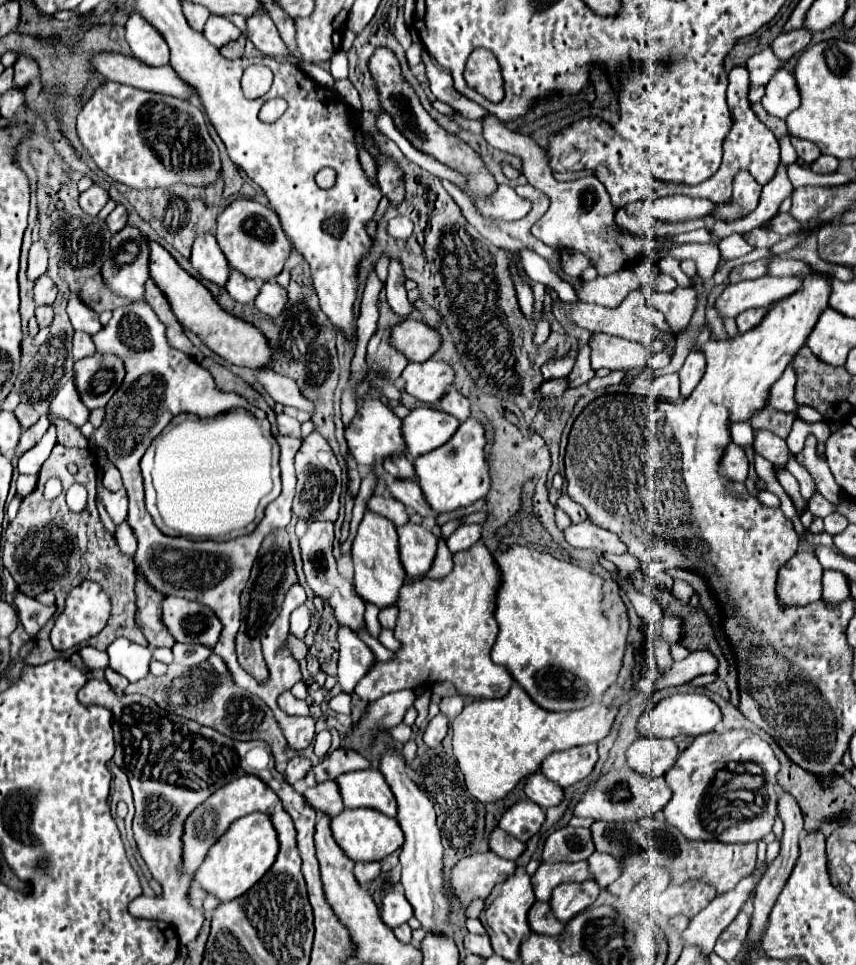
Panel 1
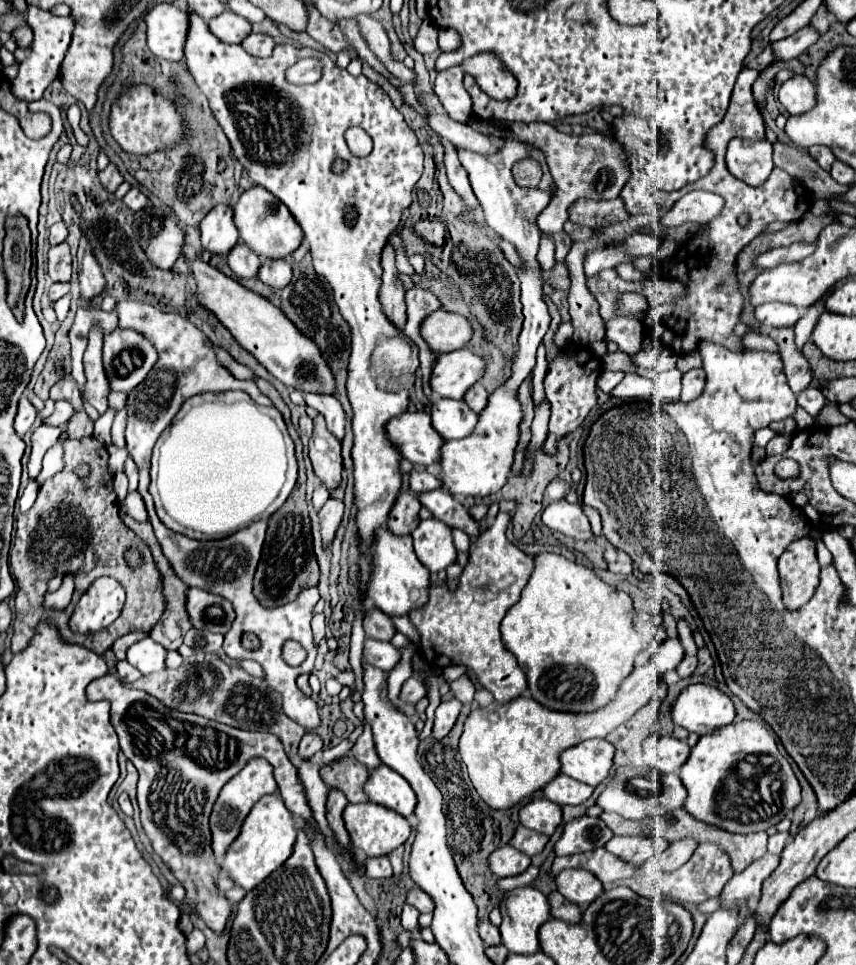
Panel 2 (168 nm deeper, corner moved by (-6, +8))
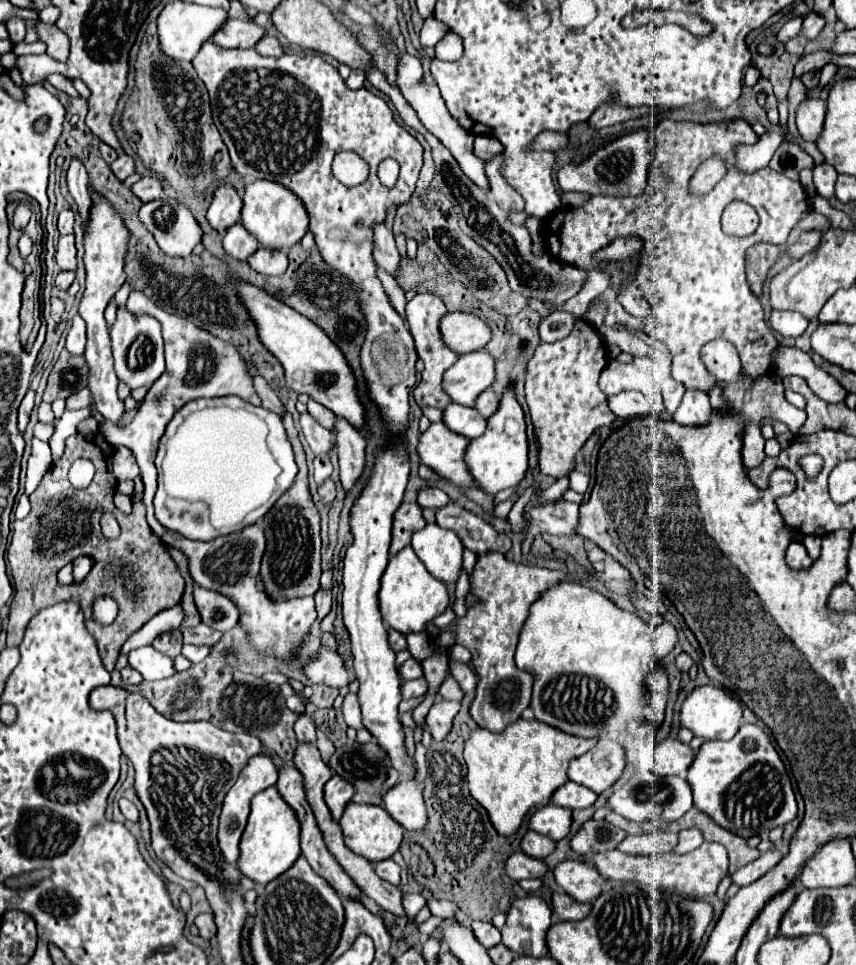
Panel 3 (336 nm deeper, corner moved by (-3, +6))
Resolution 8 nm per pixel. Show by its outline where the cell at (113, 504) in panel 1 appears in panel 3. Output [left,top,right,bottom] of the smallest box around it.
[113,447,139,481]

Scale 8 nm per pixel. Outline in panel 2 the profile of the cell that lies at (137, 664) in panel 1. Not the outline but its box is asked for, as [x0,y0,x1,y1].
[126,637,166,675]

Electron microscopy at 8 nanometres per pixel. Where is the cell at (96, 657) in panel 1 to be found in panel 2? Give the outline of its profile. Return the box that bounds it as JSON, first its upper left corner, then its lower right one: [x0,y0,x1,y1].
[112,633,146,659]

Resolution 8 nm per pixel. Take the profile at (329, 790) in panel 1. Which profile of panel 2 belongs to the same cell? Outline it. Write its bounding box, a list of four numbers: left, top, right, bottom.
[320,757,368,803]

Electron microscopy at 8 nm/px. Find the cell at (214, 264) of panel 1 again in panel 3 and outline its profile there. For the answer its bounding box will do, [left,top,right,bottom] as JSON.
[207,183,243,233]

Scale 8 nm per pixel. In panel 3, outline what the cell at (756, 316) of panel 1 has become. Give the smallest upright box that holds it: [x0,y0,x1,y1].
[771,311,809,337]

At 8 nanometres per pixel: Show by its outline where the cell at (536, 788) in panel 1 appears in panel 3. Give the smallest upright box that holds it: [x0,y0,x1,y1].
[551,781,597,809]

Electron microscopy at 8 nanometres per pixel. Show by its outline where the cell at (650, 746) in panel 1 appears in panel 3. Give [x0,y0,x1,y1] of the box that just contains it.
[655,739,695,775]

